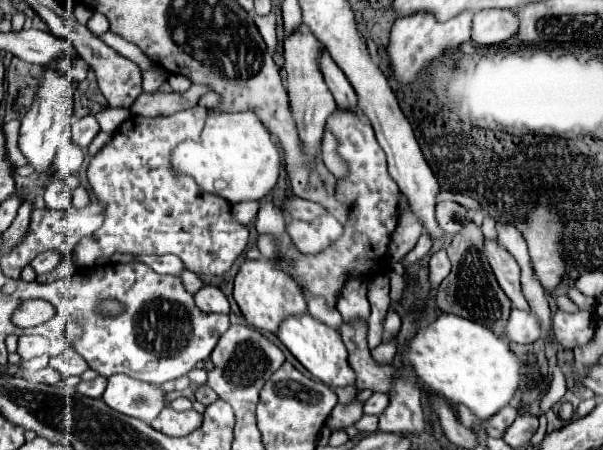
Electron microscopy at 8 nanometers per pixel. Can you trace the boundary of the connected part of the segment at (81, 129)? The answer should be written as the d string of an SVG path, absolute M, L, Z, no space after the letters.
M87 115L83 119L77 119L73 125L71 125L71 137L73 137L73 143L77 147L81 147L81 151L87 151L89 143L93 141L93 137L99 133L99 123L93 115Z

